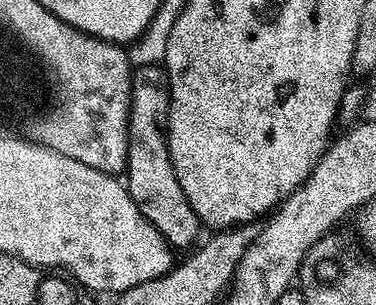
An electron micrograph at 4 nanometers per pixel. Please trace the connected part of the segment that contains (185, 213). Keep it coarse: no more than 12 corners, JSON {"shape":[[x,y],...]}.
{"shape":[[135,67],[128,194],[177,251],[202,223],[166,133],[168,71]]}

